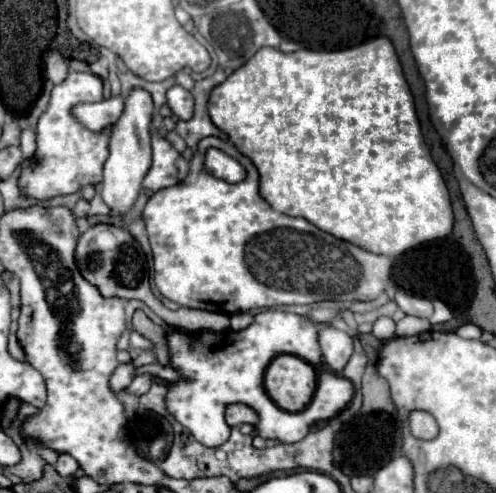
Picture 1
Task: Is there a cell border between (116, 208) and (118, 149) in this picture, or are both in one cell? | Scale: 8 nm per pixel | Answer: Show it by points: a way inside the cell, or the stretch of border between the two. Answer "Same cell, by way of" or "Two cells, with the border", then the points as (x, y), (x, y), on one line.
Same cell, by way of (120, 179)

